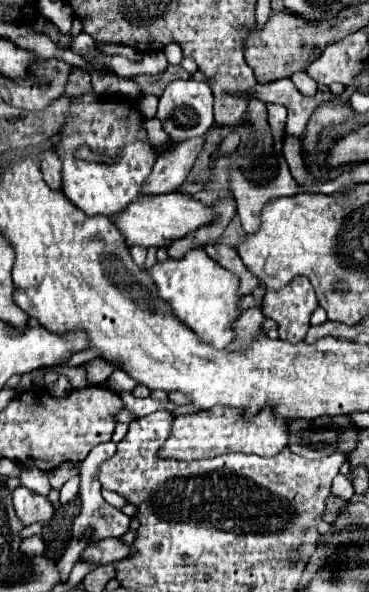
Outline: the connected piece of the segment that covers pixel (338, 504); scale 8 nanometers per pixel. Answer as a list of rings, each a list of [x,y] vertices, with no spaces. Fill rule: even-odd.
[[[330,495],[330,497],[326,499],[326,513],[324,513],[324,521],[334,523],[336,517],[340,517],[340,511],[342,511],[342,507],[344,507],[346,503],[348,503],[348,501],[344,501],[342,497],[334,497],[334,495]]]

